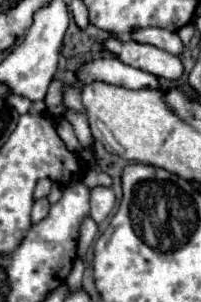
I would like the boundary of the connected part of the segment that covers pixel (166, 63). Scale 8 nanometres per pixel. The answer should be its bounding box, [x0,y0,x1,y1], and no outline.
[105,37,183,81]

